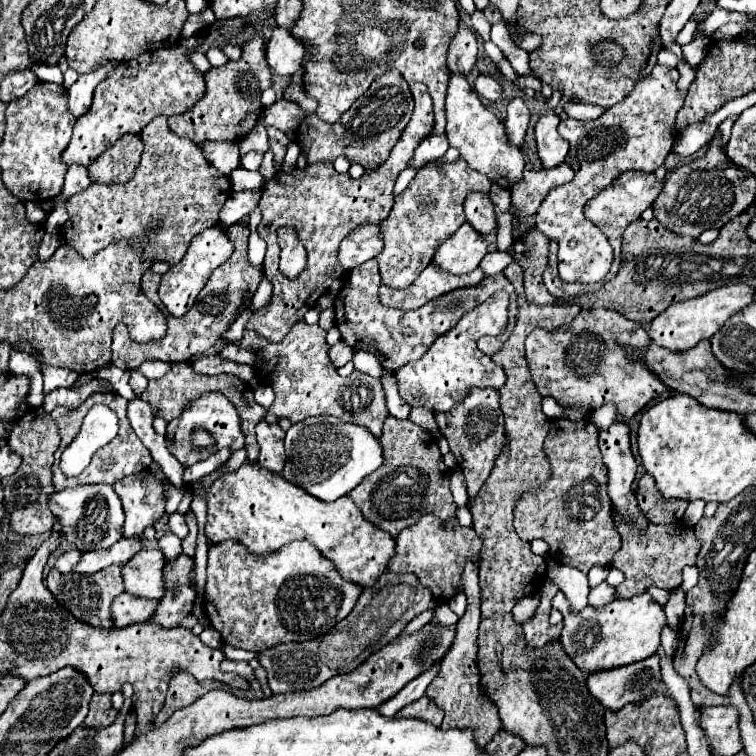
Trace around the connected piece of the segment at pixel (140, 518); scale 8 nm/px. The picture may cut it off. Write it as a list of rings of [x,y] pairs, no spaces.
[[[138,474],[126,476],[114,484],[116,494],[122,500],[126,522],[122,536],[140,536],[148,526],[154,526],[158,518],[164,516],[166,498],[164,488],[154,480],[154,476]]]

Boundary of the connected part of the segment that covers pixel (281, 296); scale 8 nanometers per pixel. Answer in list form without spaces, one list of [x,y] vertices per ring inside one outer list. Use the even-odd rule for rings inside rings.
[[[412,84],[410,90],[414,98],[412,118],[406,130],[402,132],[398,144],[392,148],[392,154],[388,156],[388,162],[384,162],[384,166],[364,172],[364,176],[356,180],[348,174],[338,174],[332,164],[316,164],[306,166],[304,170],[296,168],[290,174],[278,172],[270,182],[264,184],[262,200],[258,204],[262,210],[258,234],[262,240],[266,240],[264,276],[272,282],[274,296],[266,308],[262,308],[260,312],[256,312],[256,316],[250,318],[250,322],[246,324],[248,330],[258,332],[268,342],[282,342],[292,324],[302,320],[306,310],[316,306],[316,300],[330,288],[332,280],[342,278],[346,274],[346,270],[342,270],[336,262],[336,254],[340,242],[350,234],[350,230],[356,230],[362,224],[380,224],[388,216],[394,204],[392,188],[398,174],[406,168],[414,154],[414,148],[430,134],[434,126],[432,98],[428,94],[428,88],[424,84]],[[282,226],[292,226],[308,252],[306,268],[294,280],[284,278],[279,272],[277,230]]]

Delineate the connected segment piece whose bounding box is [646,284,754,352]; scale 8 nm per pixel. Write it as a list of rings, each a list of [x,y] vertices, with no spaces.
[[[728,284],[716,290],[710,290],[702,296],[696,296],[692,300],[684,300],[680,304],[672,304],[666,312],[662,312],[660,316],[656,316],[648,326],[646,332],[650,336],[650,340],[658,346],[664,346],[670,352],[684,352],[694,348],[700,340],[714,336],[722,324],[738,310],[746,308],[748,304],[752,304],[752,294],[754,288],[746,286],[746,284]]]

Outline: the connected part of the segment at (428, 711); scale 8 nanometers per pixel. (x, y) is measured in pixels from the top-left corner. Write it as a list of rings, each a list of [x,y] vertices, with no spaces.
[[[422,696],[420,700],[404,706],[396,718],[416,718],[416,720],[424,720],[428,724],[434,724],[434,726],[440,726],[442,722],[442,712],[434,706],[434,702],[428,698],[428,696]]]

